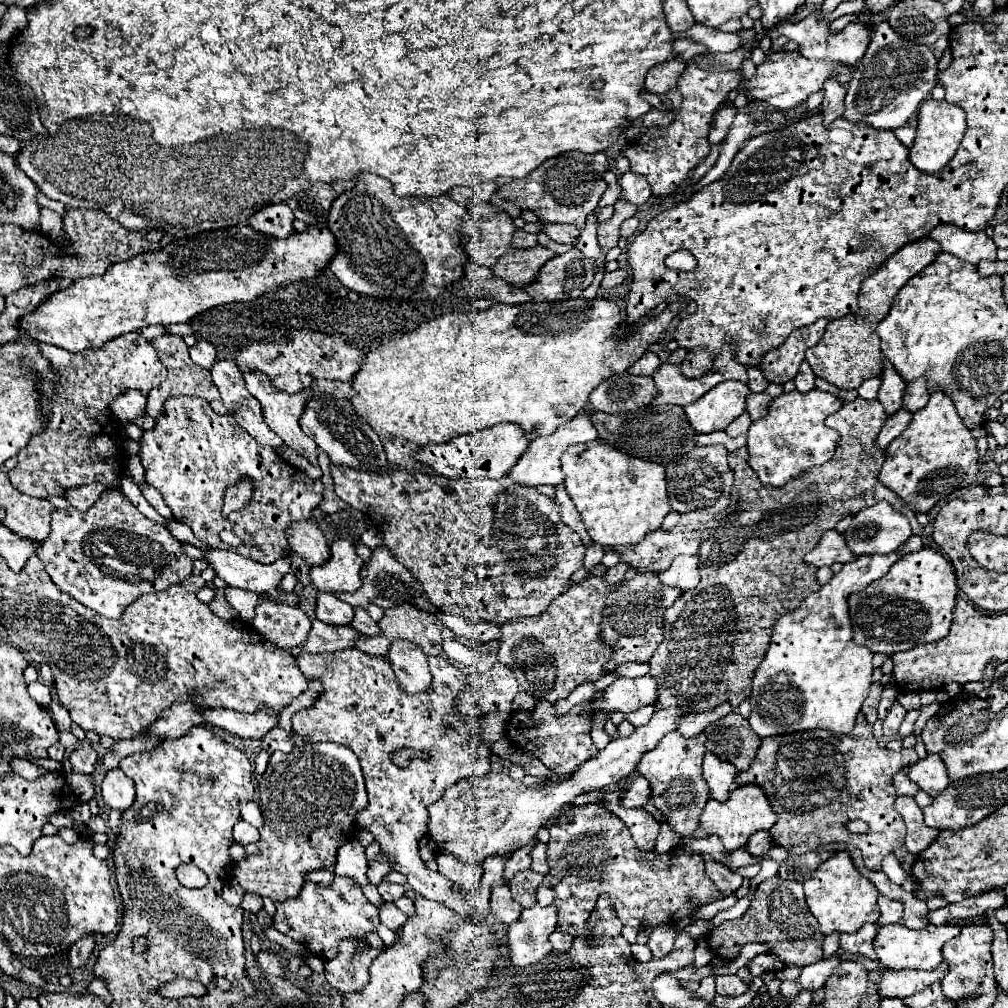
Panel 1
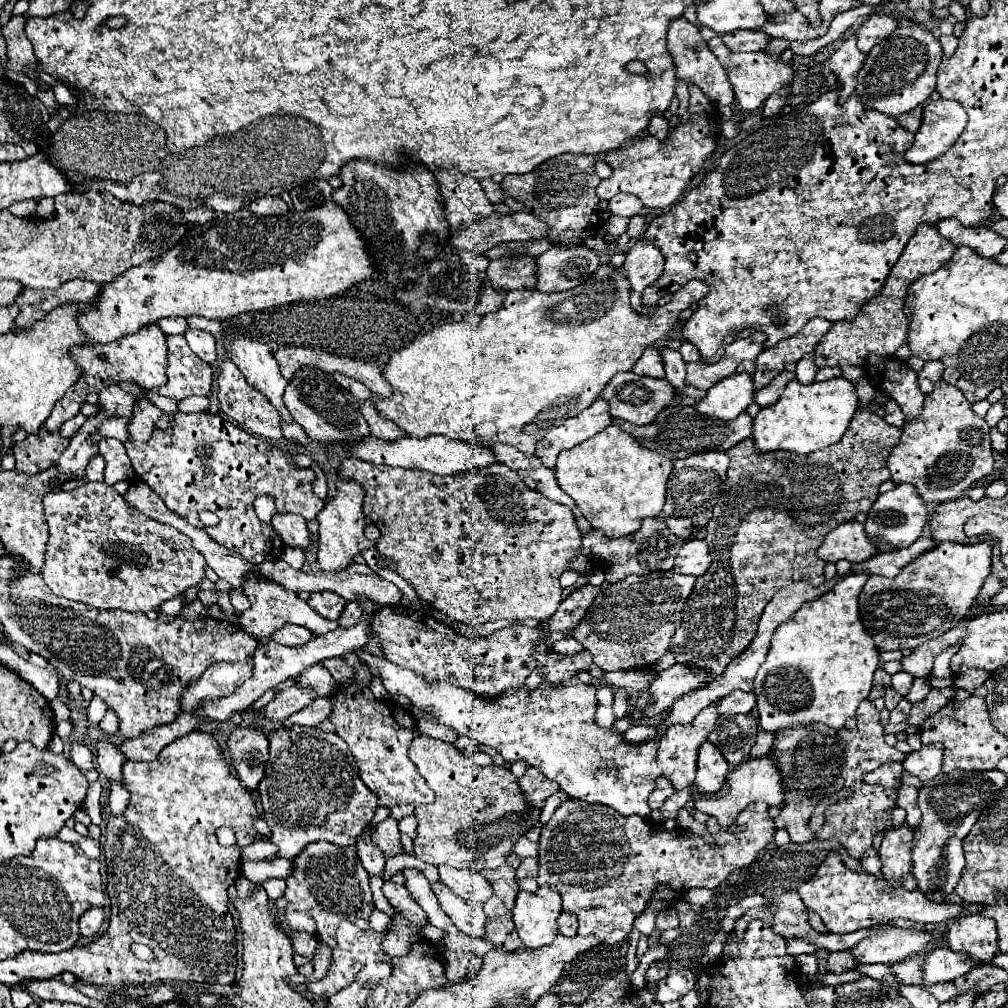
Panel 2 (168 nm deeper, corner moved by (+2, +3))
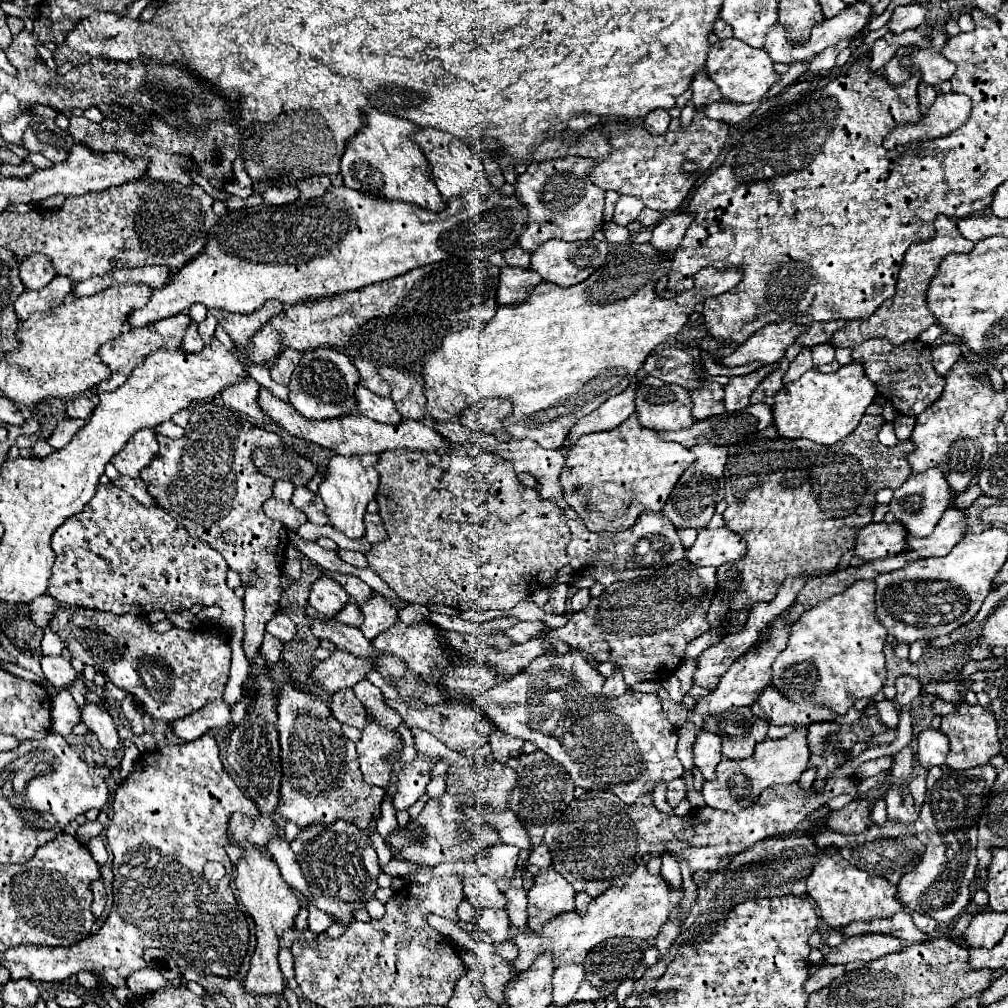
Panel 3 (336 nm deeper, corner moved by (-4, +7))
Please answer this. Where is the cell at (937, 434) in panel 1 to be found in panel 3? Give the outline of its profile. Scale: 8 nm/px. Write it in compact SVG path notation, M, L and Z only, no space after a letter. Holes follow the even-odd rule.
M959 360L945 378L947 384L941 398L917 416L911 436L915 452L909 456L909 464L913 472L923 472L933 466L941 468L955 494L961 494L977 478L989 458L997 454L999 442L995 440L995 428L1007 410L1007 396L1005 392L995 392L989 378L977 380L975 368L965 360Z

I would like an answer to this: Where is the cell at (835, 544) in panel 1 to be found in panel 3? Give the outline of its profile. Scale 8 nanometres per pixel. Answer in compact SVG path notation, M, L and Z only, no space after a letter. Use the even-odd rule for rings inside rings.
M895 520L891 524L869 524L857 530L857 546L855 554L867 560L877 560L885 556L903 554L909 550L907 546L907 530L905 526Z

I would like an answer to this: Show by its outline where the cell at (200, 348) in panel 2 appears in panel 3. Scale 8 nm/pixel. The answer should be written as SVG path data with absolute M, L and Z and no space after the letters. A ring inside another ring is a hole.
M208 313L205 320L198 324L198 332L201 332L201 338L205 345L210 344L215 337L215 330L218 322L215 317Z

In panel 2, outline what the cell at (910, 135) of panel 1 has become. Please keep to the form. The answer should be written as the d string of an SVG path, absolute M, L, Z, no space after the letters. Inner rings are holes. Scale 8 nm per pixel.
M917 106L915 110L911 110L911 112L907 112L907 114L903 114L903 116L899 116L897 118L897 122L901 124L901 128L905 128L907 132L911 132L911 134L915 134L917 130L919 130L919 124L921 124L921 106Z

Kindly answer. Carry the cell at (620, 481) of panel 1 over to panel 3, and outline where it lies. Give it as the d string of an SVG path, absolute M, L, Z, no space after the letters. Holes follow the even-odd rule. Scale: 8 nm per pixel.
M631 414L615 430L581 436L571 448L561 472L567 504L591 532L621 532L635 524L641 512L659 512L681 474L695 462L695 454L681 444L661 440L655 430L639 424Z

